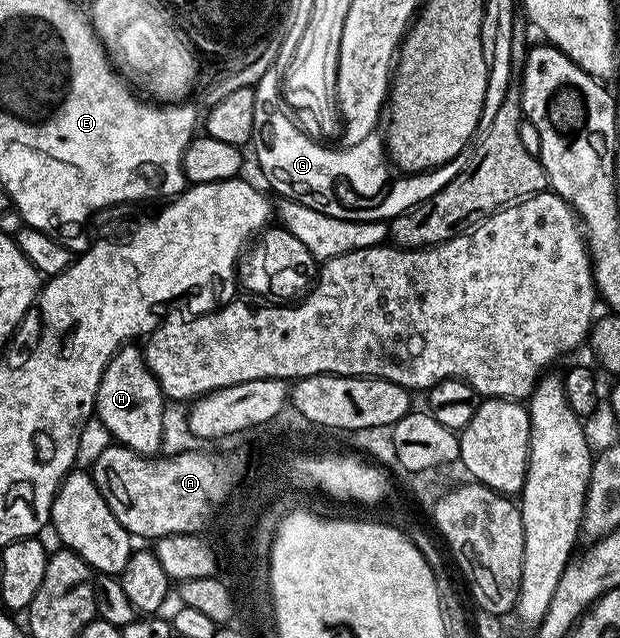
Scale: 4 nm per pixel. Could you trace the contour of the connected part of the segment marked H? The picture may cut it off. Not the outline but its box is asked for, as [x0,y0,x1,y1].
[96,344,167,456]

